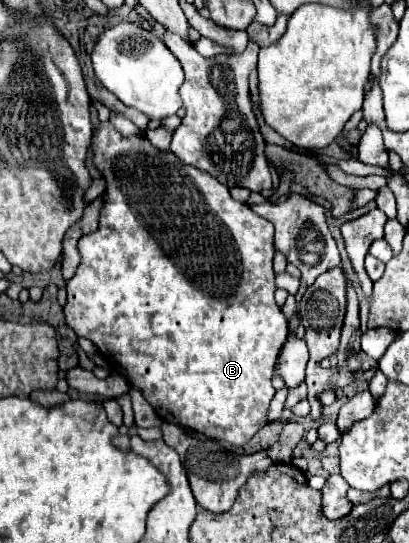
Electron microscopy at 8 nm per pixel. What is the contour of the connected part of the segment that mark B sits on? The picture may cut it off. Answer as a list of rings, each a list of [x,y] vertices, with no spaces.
[[[100,122],[92,134],[94,134],[90,144],[92,160],[106,180],[104,206],[98,230],[78,240],[82,262],[76,270],[76,276],[66,284],[68,288],[68,302],[64,306],[66,324],[76,332],[76,336],[94,342],[94,346],[108,360],[108,364],[116,372],[120,368],[120,374],[130,382],[130,386],[136,386],[144,394],[144,398],[152,404],[152,408],[158,412],[162,420],[178,424],[188,430],[196,430],[214,440],[226,440],[230,444],[242,446],[266,424],[268,406],[276,392],[272,388],[272,368],[276,364],[280,348],[288,338],[288,322],[274,302],[274,290],[276,290],[274,272],[272,272],[274,226],[268,220],[254,214],[248,208],[248,204],[236,202],[230,196],[230,190],[222,186],[216,178],[194,166],[184,164],[170,150],[154,148],[144,134],[122,136],[110,122]]]

